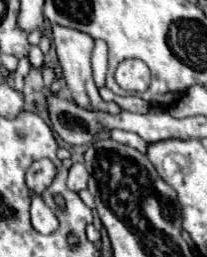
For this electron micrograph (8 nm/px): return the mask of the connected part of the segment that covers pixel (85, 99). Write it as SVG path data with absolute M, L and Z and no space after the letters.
M59 24L53 26L53 44L55 44L55 50L57 50L57 56L59 56L59 64L61 64L61 70L63 70L63 78L65 78L65 96L69 100L73 100L77 106L85 108L85 110L91 110L91 112L111 112L111 114L119 114L121 108L115 104L115 102L105 102L99 92L97 92L97 86L93 82L93 76L91 76L91 50L93 50L93 38L79 32L79 30L73 30L73 28L63 28Z

